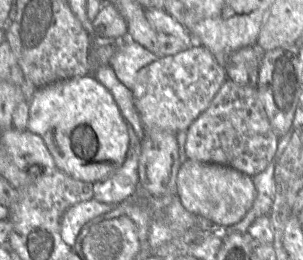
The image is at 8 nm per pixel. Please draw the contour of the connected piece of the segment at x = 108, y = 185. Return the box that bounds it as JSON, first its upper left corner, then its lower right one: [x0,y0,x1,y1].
[93,123,141,205]

